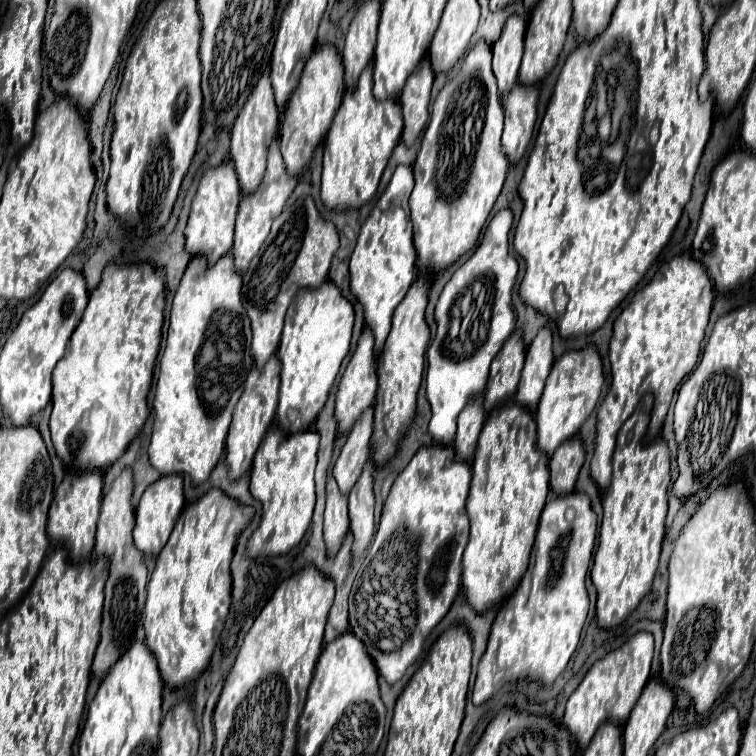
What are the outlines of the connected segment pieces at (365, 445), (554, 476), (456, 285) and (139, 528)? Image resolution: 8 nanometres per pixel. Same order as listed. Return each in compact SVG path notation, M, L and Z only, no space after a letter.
M368 408L362 418L354 424L352 432L348 434L346 444L332 468L332 476L336 478L340 490L348 496L350 488L362 474L366 460L370 458L370 436L372 436L372 414L374 408Z
M578 436L566 440L556 448L550 458L550 488L554 494L570 494L574 492L574 484L578 472L584 464L584 446Z
M500 210L490 220L482 242L478 244L476 252L452 274L450 282L444 286L440 300L436 304L436 324L438 332L428 348L428 370L426 370L426 396L432 406L432 420L430 420L430 434L436 442L452 444L456 436L456 418L462 412L462 408L468 404L472 396L478 396L484 392L488 382L488 370L490 362L502 348L502 344L510 338L516 326L516 316L512 310L512 288L518 274L518 262L510 254L510 236L512 228L512 210Z
M168 474L152 482L136 508L136 528L134 528L134 544L140 552L146 556L158 556L164 544L168 542L168 536L184 508L184 490L182 490L182 476L180 474Z

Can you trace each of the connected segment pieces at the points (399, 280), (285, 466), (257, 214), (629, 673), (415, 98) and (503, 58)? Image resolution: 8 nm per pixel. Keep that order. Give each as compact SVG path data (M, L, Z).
M398 166L388 188L380 196L364 222L358 244L350 258L350 288L364 306L366 328L374 334L374 352L380 354L390 332L394 308L404 300L410 284L416 280L416 250L412 244L412 220L408 198L414 188L410 166Z
M272 426L262 440L252 466L250 492L262 504L262 518L258 528L252 532L246 544L246 556L284 556L288 554L306 534L314 504L314 468L316 468L316 452L318 452L318 434L296 432L286 434L280 432L278 426Z
M278 138L274 140L274 144L270 146L270 154L268 154L268 168L266 168L266 176L260 184L260 188L254 194L248 194L240 200L238 206L238 218L236 218L236 236L234 236L234 248L232 248L232 256L236 260L236 272L242 274L246 272L250 260L258 254L262 242L266 240L272 222L276 220L276 216L284 210L284 204L288 200L288 196L292 194L292 190L296 188L298 180L286 174L284 168L284 160L282 154L278 150Z
M638 632L632 636L622 648L606 654L606 658L600 658L584 676L580 686L574 690L574 694L568 698L566 714L562 718L564 726L570 730L572 740L580 750L584 750L598 726L606 720L624 724L626 716L630 716L638 696L642 694L642 688L648 682L650 676L650 662L654 654L654 638L650 632Z
M424 58L414 74L408 78L402 94L400 94L400 106L402 106L402 116L404 116L404 130L402 130L402 142L406 146L412 146L420 132L424 130L430 112L430 90L434 82L434 72L430 68L428 58Z
M514 14L506 20L502 36L492 46L494 52L492 68L502 98L506 98L510 88L518 82L518 68L524 54L524 32L526 32L526 20Z

